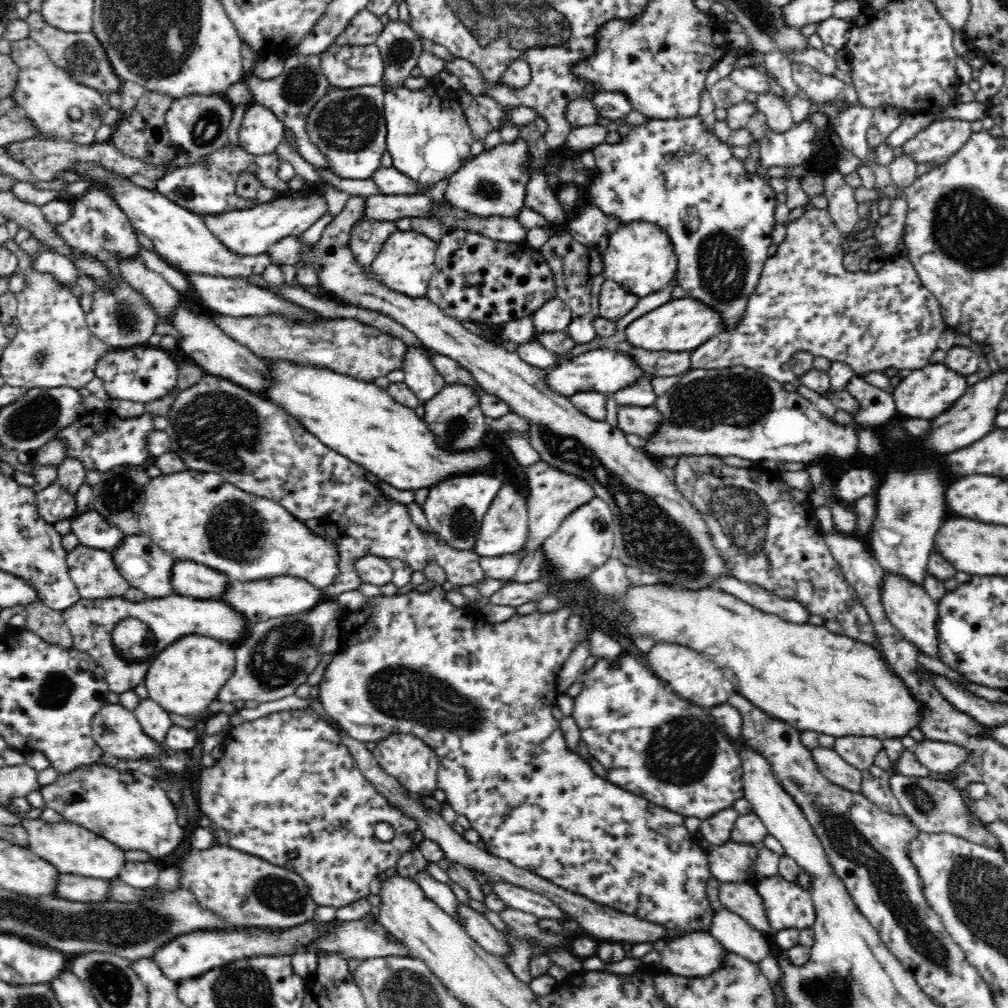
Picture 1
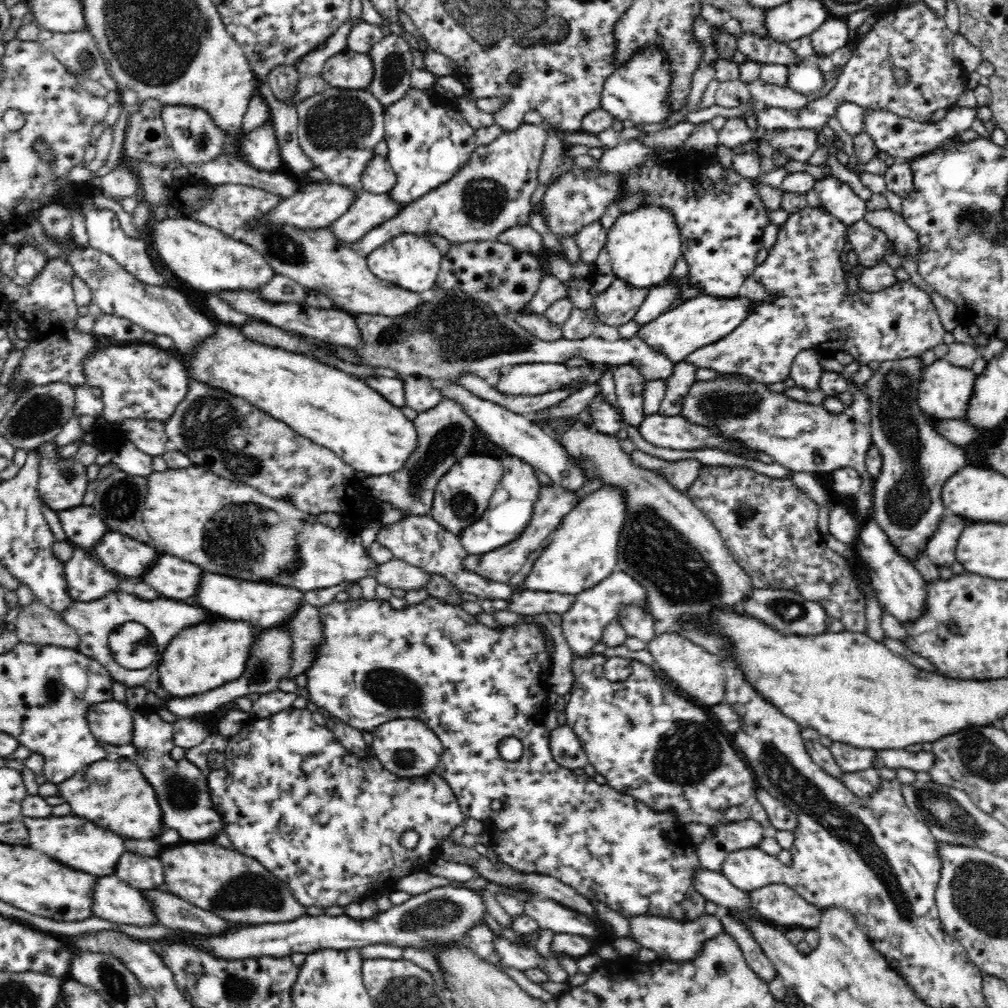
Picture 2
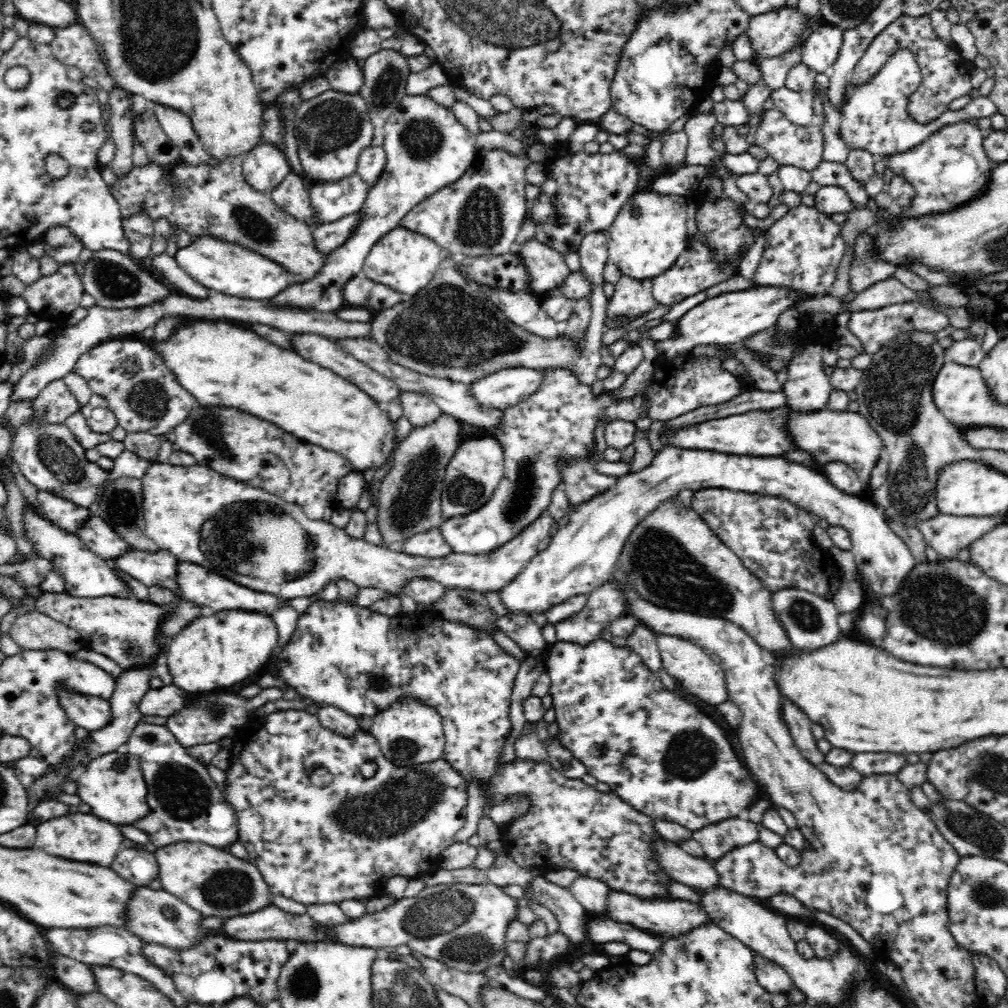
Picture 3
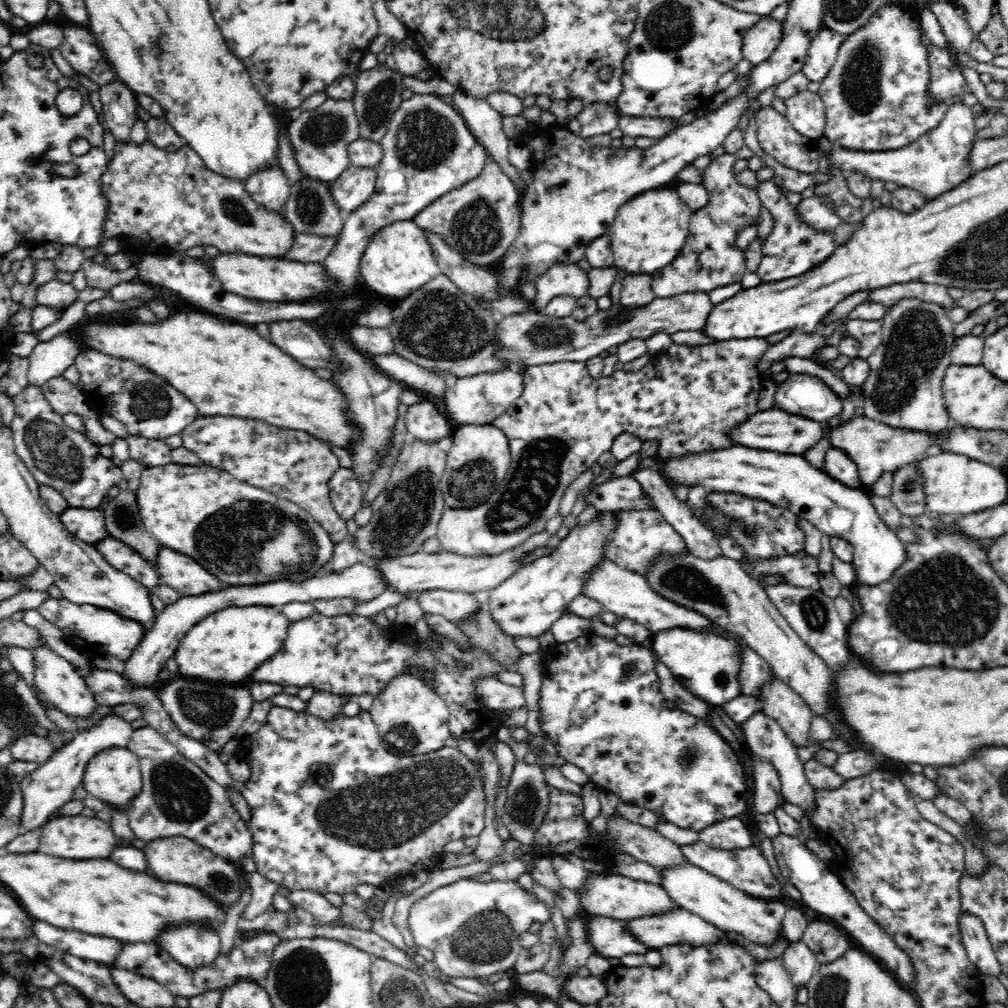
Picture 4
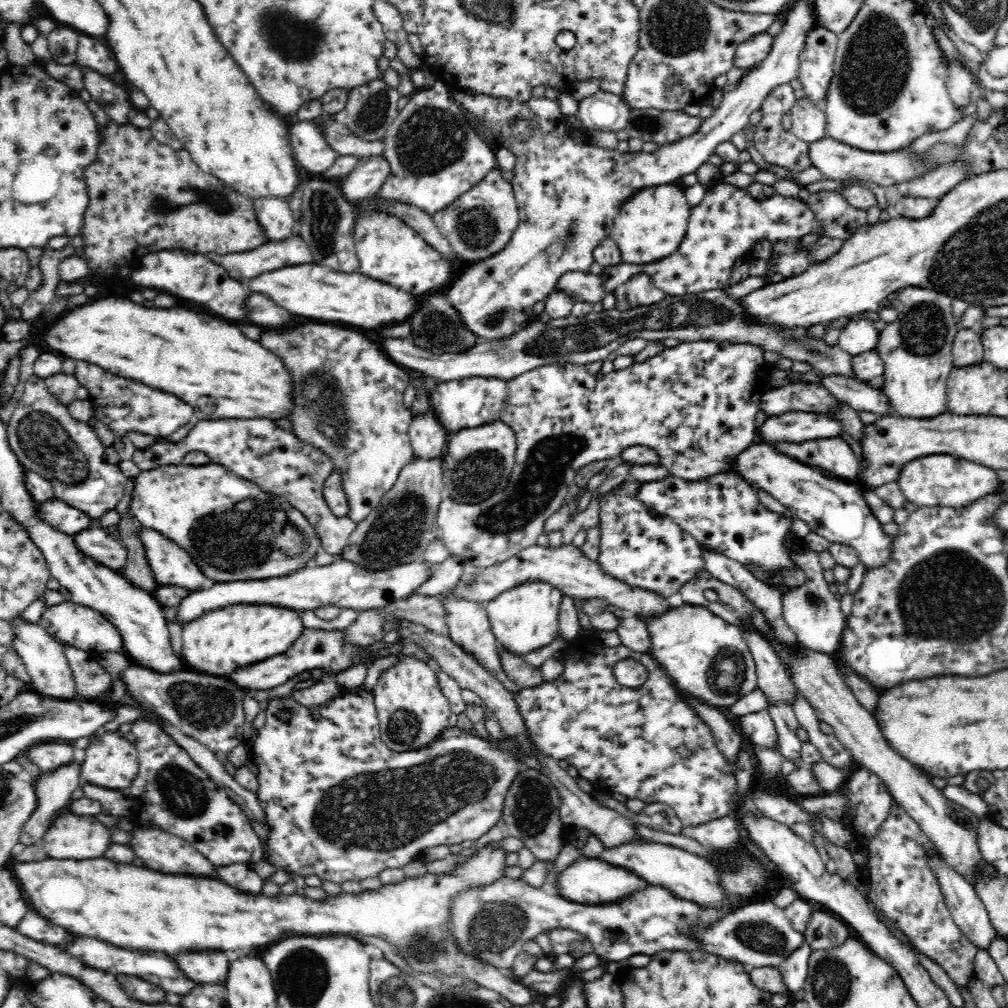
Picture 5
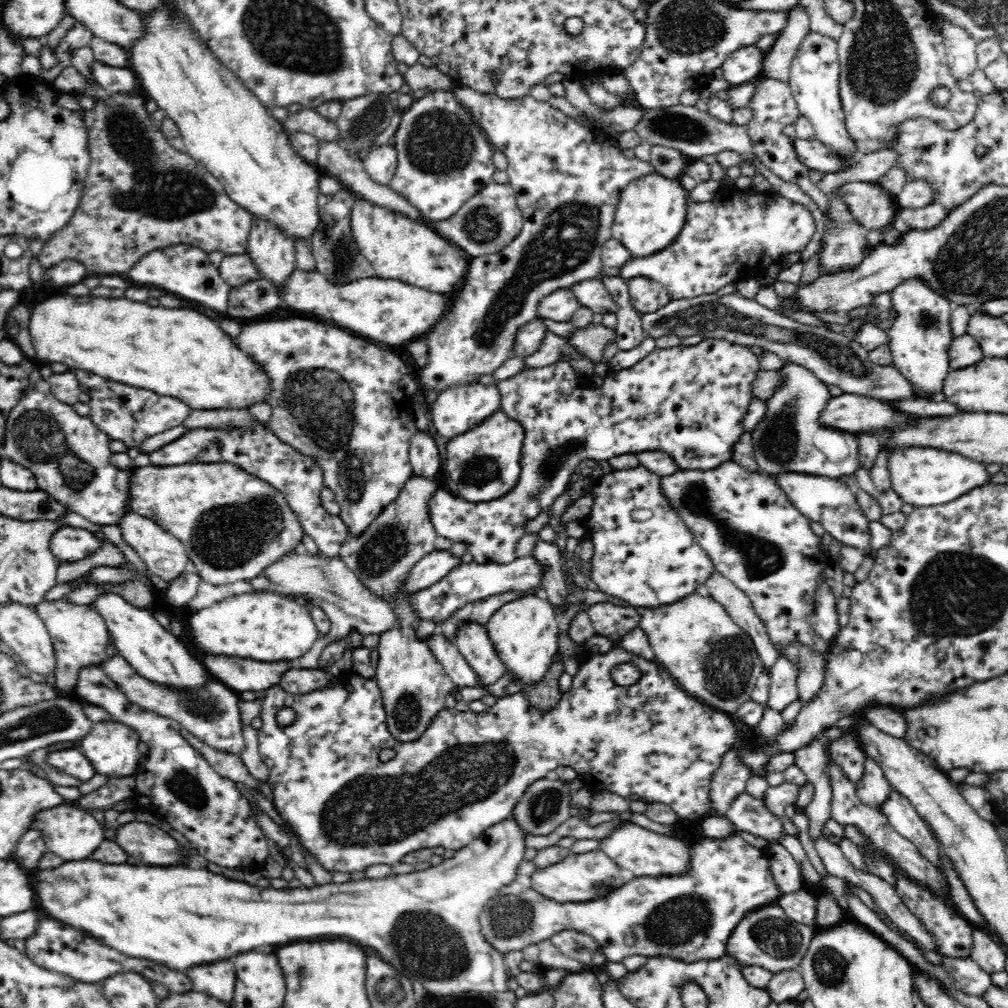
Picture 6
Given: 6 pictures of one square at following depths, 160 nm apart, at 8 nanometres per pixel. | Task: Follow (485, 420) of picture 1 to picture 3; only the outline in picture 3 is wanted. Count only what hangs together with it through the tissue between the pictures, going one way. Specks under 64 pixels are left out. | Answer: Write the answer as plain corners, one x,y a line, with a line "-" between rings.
442,414
432,424
413,427
401,442
394,464
380,486
376,527
382,546
403,550
408,537
439,528
445,521
441,507
441,492
445,468
460,446
460,420

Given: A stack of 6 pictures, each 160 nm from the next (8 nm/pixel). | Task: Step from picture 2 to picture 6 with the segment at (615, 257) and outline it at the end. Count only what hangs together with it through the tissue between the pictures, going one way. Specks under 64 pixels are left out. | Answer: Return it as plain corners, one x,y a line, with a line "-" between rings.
654,172
632,180
620,195
615,211
612,238
620,241
632,257
646,257
664,250
675,242
685,224
689,192
679,180

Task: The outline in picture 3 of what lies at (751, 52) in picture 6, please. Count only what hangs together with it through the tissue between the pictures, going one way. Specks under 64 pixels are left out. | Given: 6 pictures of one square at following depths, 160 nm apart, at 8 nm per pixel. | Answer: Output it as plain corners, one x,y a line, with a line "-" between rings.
782,7
751,17
745,34
754,52
754,62
790,50
802,31
802,17
795,9

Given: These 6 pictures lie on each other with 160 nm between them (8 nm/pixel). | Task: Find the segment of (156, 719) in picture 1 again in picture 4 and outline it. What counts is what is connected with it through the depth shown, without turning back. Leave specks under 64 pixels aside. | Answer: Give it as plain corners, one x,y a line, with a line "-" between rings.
146,725
135,730
127,747
139,756
143,785
132,801
122,806
130,816
130,828
134,830
136,838
154,840
166,836
185,836
234,864
240,865
245,857
252,858
252,831
232,804
227,790
199,766
184,758
154,728

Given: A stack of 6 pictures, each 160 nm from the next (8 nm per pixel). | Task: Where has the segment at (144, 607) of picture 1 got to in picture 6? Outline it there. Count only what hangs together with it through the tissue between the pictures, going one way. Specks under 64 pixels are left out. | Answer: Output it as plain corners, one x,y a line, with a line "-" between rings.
62,599
48,601
42,600
40,604
33,607
37,615
44,621
54,653
56,667
55,688
61,696
76,698
76,686
78,686
78,675
90,665
99,665
107,658
107,646
111,644
107,624
99,610
93,605
81,605

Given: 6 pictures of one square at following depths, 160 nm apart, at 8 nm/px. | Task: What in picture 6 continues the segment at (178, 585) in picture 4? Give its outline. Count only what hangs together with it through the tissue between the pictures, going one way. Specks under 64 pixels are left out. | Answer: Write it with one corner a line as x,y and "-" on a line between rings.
127,507
126,512
118,518
118,522
113,526
120,528
122,540
137,552
145,565
152,571
152,574
156,574
164,580
173,581
182,572
191,568
191,560
186,554
184,544
175,536
166,532
158,523
145,516
140,516
131,508

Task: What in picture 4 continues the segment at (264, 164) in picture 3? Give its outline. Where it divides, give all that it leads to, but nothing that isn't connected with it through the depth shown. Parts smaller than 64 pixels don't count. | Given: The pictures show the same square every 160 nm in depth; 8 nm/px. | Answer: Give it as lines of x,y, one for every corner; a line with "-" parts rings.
278,167
260,169
260,172
243,182
248,195
257,203
266,208
269,212
274,212
284,217
286,204
290,198
290,184
283,170

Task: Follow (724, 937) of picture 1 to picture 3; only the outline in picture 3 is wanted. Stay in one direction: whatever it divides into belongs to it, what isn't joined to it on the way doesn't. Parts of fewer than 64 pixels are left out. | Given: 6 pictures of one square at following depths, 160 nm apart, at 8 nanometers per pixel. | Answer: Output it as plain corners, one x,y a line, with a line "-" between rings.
761,955
755,956
755,975
758,984
771,994
788,994
795,988
790,975
778,964

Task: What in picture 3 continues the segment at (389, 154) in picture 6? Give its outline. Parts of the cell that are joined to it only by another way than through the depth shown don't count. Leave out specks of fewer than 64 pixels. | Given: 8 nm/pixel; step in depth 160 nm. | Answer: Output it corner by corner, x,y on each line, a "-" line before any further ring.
358,172
332,183
318,182
310,190
310,201
318,211
320,221
330,223
357,214
364,202
370,185

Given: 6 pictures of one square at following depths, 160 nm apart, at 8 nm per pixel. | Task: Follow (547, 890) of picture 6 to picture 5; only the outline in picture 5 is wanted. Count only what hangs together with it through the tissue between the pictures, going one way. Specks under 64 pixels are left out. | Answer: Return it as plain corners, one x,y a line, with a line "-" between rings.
580,855
569,866
564,868
556,877
554,887
550,891
572,902
582,904
606,904
606,902
620,902
632,892
648,886
640,876
628,869
608,864
600,857
587,857

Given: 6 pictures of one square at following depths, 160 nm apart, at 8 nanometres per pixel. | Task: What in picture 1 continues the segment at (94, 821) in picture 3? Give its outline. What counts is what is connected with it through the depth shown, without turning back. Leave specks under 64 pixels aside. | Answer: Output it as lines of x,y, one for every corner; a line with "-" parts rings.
10,806
8,809
20,819
20,825
26,829
29,849
44,860
48,860
52,866
56,866
57,871
62,875
82,875
86,878
112,880
117,878
120,868
126,862
125,850
116,848
113,842
79,824
67,820
44,822
40,818
32,819
22,816
14,806

